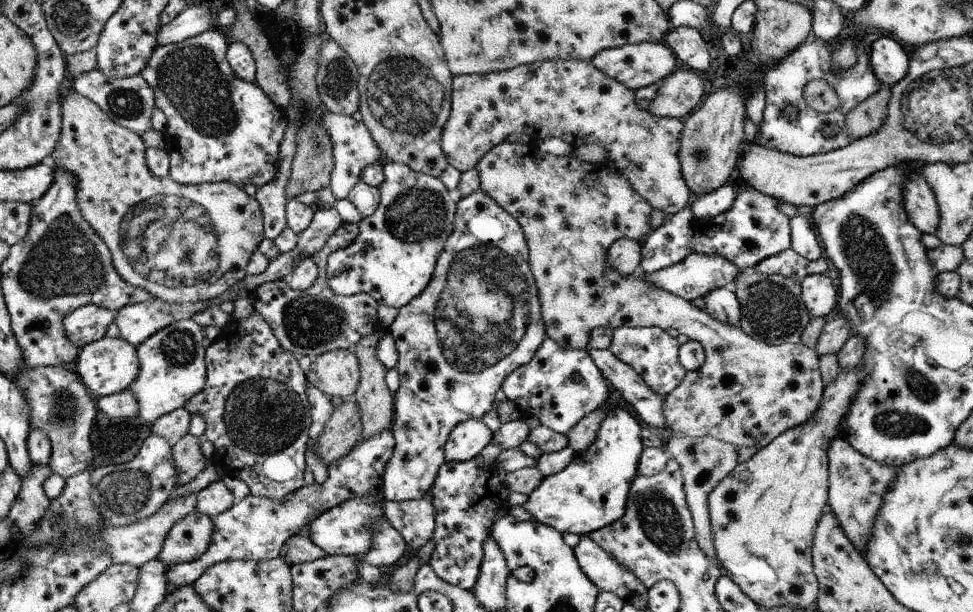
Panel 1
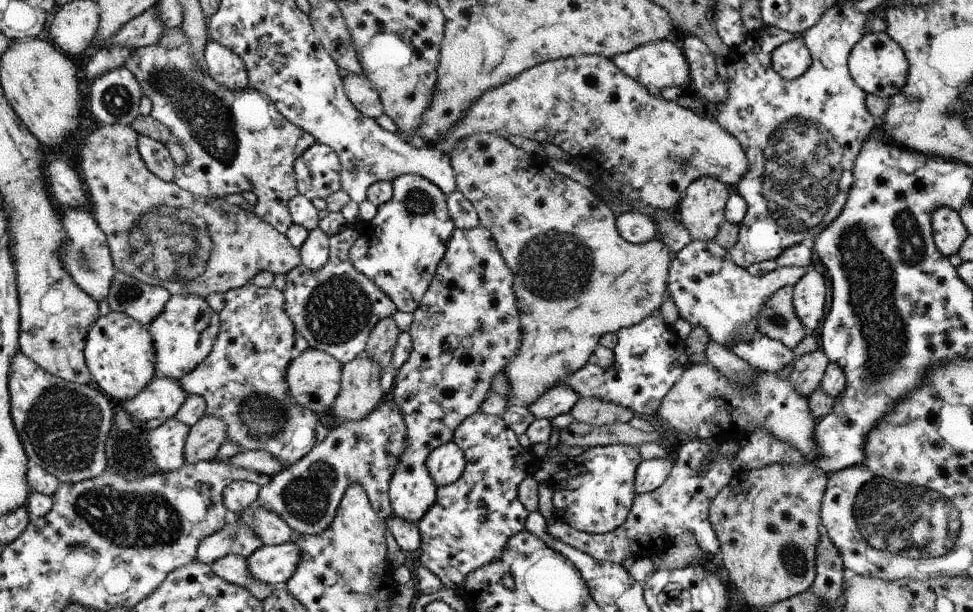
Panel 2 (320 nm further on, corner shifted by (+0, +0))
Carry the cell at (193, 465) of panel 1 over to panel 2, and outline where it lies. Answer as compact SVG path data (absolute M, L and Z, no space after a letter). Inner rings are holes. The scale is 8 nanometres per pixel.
M204 415L190 427L186 440L186 462L216 460L218 448L228 438L227 424L216 415Z

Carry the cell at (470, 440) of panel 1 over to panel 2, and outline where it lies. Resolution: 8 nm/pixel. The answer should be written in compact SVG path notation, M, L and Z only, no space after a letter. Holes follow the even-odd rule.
M454 440L440 445L426 460L427 469L438 488L458 481L463 476L465 464L464 453Z

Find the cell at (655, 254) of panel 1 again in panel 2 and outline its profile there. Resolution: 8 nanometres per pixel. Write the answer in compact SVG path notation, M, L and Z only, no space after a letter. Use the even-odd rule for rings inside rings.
M690 241L676 258L671 260L670 276L667 282L667 296L672 297L676 308L678 308L679 317L687 320L692 328L701 326L709 334L709 340L727 349L731 345L736 345L742 341L751 341L756 335L758 324L758 315L766 301L782 287L786 285L794 286L806 273L806 267L780 267L776 270L756 276L748 272L747 269L737 265L729 252L714 241Z

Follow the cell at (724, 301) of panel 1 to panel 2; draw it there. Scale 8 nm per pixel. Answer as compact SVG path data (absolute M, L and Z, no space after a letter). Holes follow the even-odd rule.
M762 334L756 335L751 341L731 345L730 350L750 366L765 373L780 372L782 368L796 362L793 350Z

